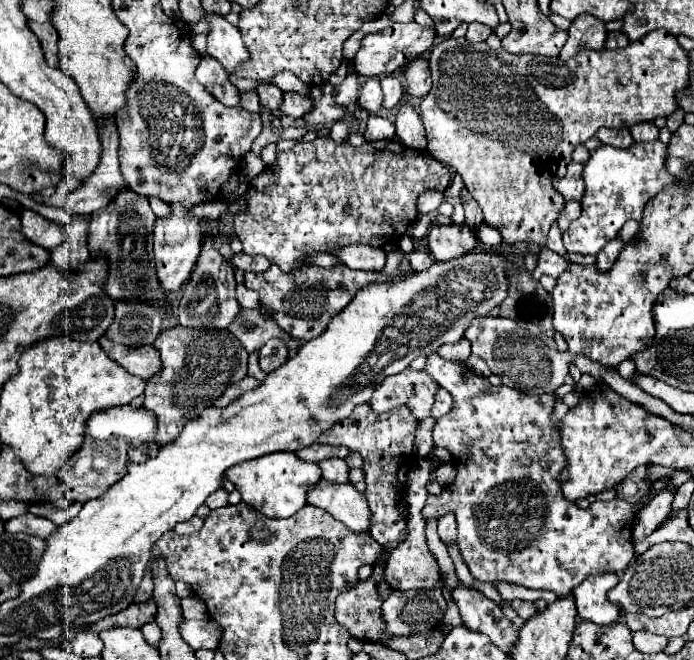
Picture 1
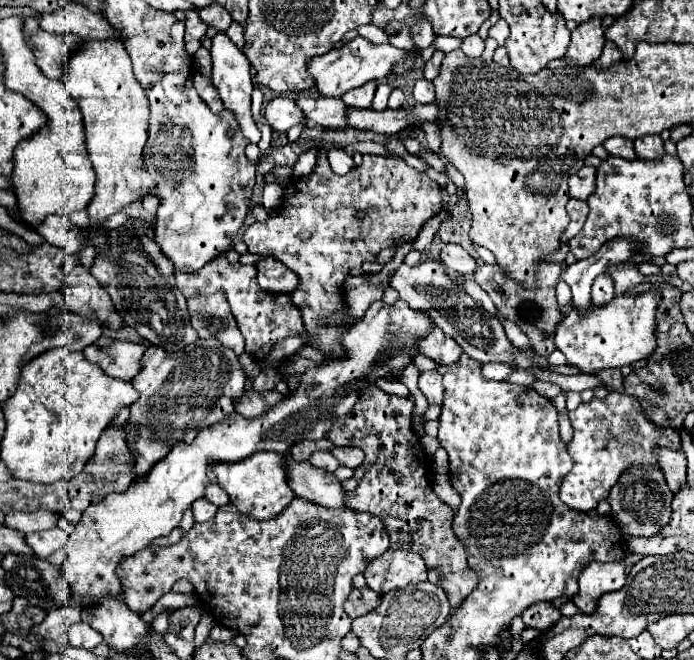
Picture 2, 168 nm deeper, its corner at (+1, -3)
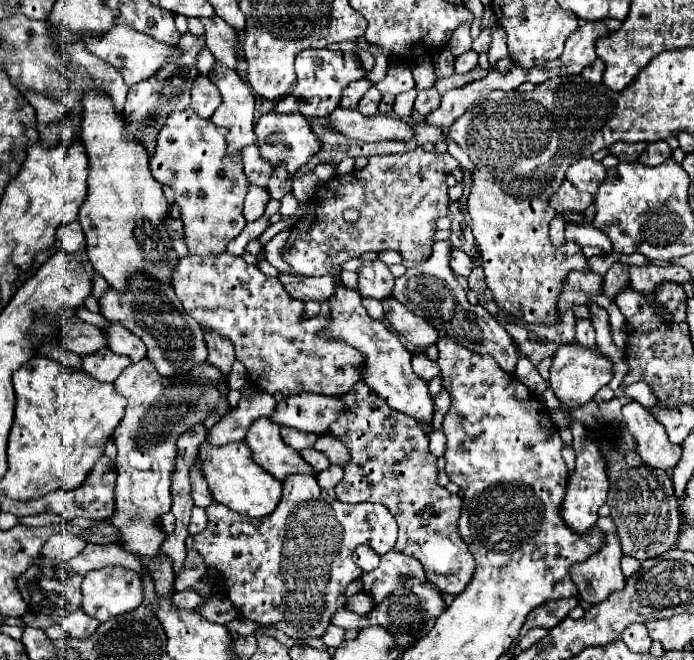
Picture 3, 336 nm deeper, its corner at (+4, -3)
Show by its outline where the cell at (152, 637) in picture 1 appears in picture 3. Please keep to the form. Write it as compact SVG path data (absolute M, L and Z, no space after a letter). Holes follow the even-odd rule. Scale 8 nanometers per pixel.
M192 589L172 595L172 605L176 605L176 609L194 609L196 605L200 605L200 601L204 601L204 599Z

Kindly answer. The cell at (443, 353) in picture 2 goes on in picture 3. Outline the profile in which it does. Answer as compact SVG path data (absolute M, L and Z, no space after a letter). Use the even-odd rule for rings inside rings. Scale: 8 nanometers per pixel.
M386 297L382 301L384 313L390 319L392 327L416 349L426 349L430 345L436 345L440 341L438 331L422 317L408 311L402 303L398 303L394 297Z

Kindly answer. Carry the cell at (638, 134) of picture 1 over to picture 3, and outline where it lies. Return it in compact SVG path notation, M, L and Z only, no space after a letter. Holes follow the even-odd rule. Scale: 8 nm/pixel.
M656 141L656 143L652 143L652 145L648 145L646 149L644 149L644 153L640 155L640 163L642 165L660 165L662 161L666 161L668 157L672 155L672 149L668 147L668 143L666 141Z

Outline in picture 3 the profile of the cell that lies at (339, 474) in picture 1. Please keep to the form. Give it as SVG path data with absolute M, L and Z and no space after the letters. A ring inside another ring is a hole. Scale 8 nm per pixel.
M304 449L304 451L300 451L300 455L302 455L302 457L306 459L306 463L310 463L318 473L330 467L328 457L326 457L326 455L322 455L322 453L320 453L320 451L316 451L316 449Z

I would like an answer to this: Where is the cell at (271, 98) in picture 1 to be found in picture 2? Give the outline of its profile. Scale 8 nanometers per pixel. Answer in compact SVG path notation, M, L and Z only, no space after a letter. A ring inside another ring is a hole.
M273 97L265 107L265 119L277 133L287 133L293 125L303 123L303 111L289 97Z

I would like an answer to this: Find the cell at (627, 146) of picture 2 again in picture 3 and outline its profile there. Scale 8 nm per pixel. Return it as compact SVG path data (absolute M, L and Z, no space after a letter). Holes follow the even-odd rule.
M616 143L612 145L610 153L614 153L620 161L636 161L640 157L640 153L646 149L646 145L636 145L636 143Z

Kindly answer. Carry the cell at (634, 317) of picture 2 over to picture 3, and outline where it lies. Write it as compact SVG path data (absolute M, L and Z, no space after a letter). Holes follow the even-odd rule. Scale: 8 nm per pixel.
M568 343L568 345L560 345L556 355L554 355L554 363L550 367L550 387L552 391L560 397L562 405L570 407L570 405L582 405L582 403L588 403L596 393L598 389L602 389L604 385L610 383L614 371L612 371L614 363L602 355L598 351L598 345L594 347L586 347L586 345L580 345L580 343Z

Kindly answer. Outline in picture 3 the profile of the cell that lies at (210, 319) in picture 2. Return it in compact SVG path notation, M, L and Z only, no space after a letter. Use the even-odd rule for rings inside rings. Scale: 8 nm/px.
M204 331L204 343L208 345L208 363L216 365L222 373L230 373L230 367L234 363L234 343L228 341L228 337L216 335L214 331Z

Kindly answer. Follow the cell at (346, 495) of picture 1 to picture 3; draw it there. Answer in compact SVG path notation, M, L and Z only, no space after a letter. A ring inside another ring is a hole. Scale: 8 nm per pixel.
M260 417L250 425L246 433L246 443L252 449L252 459L262 469L272 473L278 481L286 481L290 475L296 473L316 477L312 465L308 465L298 451L282 441L280 427L272 425L268 417Z

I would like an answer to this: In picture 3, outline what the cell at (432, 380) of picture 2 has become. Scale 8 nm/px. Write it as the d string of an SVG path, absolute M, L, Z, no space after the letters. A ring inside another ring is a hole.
M416 351L412 355L412 367L414 367L414 373L424 381L424 383L430 383L434 377L440 375L440 369L434 361L426 359L426 355L422 351Z

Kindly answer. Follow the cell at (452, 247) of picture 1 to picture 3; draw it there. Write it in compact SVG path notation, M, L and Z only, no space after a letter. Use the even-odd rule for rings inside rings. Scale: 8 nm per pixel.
M452 249L452 255L450 255L450 267L452 267L452 271L454 271L456 275L468 277L470 271L472 271L472 261L470 261L470 257L468 257L464 251Z

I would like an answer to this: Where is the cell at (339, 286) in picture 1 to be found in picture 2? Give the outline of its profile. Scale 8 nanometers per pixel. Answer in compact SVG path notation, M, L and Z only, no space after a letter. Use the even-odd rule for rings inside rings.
M404 243L396 248L395 256L383 266L379 273L363 273L359 277L349 277L345 281L345 297L347 297L347 313L355 319L363 317L363 313L382 299L385 290L390 286L391 274L404 262L405 256L412 250L412 243Z

